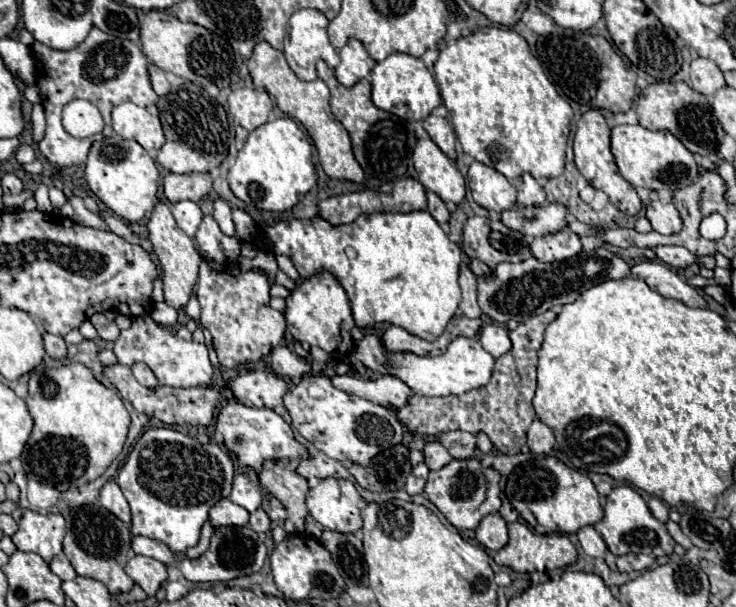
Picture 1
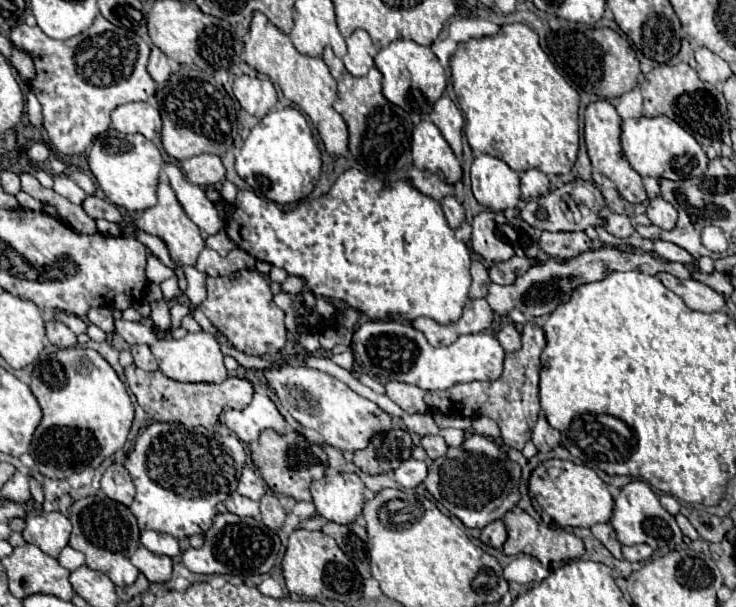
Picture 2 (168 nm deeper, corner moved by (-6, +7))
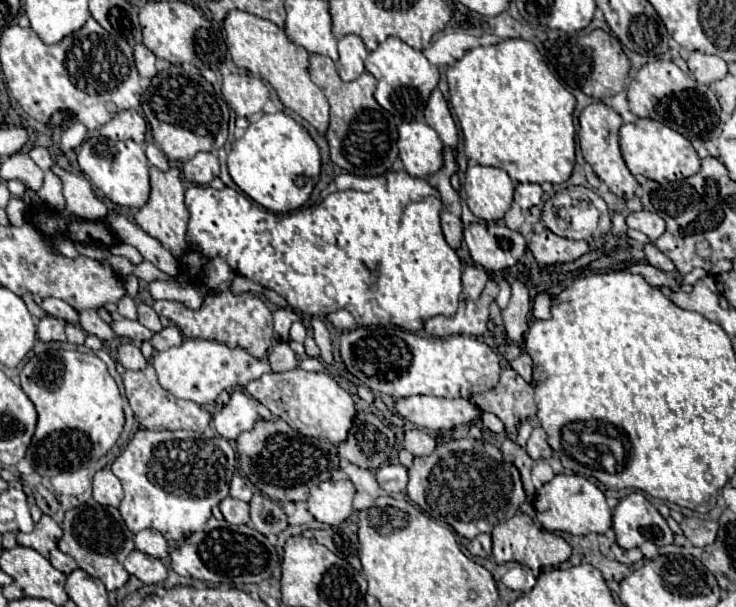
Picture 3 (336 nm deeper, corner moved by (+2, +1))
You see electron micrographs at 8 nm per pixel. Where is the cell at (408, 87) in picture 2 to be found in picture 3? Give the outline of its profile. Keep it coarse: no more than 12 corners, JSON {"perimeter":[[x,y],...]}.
{"perimeter":[[400,38],[364,66],[374,98],[404,122],[424,122],[438,68]]}

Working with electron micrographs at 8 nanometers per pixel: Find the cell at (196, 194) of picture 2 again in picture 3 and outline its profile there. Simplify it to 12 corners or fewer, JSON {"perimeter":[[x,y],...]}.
{"perimeter":[[146,144],[150,164],[162,172],[170,170],[166,156],[158,146]]}

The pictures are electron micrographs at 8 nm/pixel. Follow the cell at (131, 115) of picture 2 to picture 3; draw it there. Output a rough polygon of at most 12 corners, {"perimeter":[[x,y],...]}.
{"perimeter":[[124,110],[102,126],[110,140],[146,140],[140,110]]}

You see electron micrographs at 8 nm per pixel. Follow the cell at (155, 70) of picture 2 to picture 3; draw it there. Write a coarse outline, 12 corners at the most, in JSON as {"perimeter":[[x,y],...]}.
{"perimeter":[[144,44],[134,48],[142,78],[154,78],[156,56]]}

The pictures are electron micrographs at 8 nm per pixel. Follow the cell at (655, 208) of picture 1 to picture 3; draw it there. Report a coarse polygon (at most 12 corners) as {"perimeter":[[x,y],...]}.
{"perimeter":[[648,210],[626,218],[630,228],[650,240],[664,234],[664,220]]}

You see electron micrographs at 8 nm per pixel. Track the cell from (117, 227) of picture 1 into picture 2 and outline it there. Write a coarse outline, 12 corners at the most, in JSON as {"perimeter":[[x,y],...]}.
{"perimeter":[[148,256],[146,276],[150,282],[162,284],[174,272],[156,256]]}

